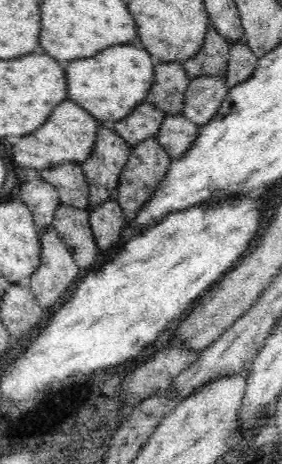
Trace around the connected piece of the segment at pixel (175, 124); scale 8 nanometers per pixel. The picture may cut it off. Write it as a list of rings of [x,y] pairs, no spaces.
[[[166,113],[156,138],[171,159],[176,159],[182,157],[192,147],[197,133],[198,125],[192,123],[186,116]]]

